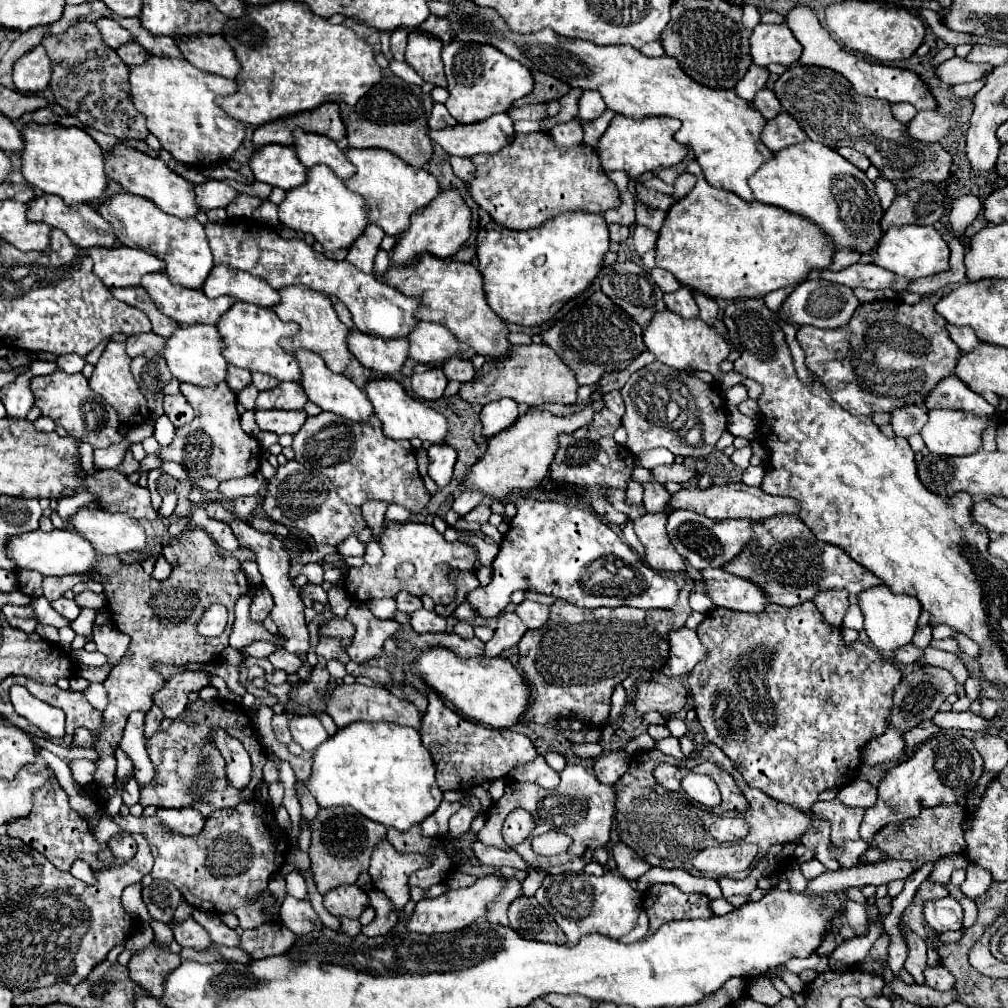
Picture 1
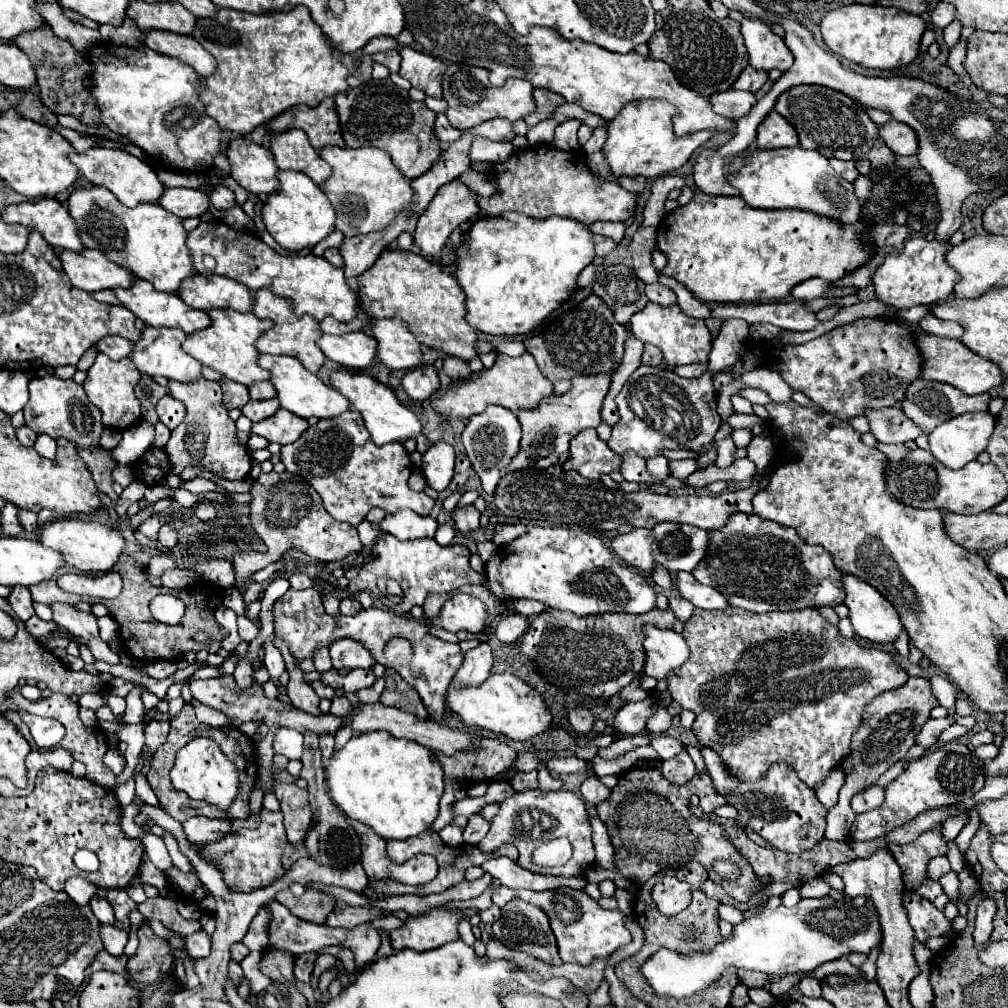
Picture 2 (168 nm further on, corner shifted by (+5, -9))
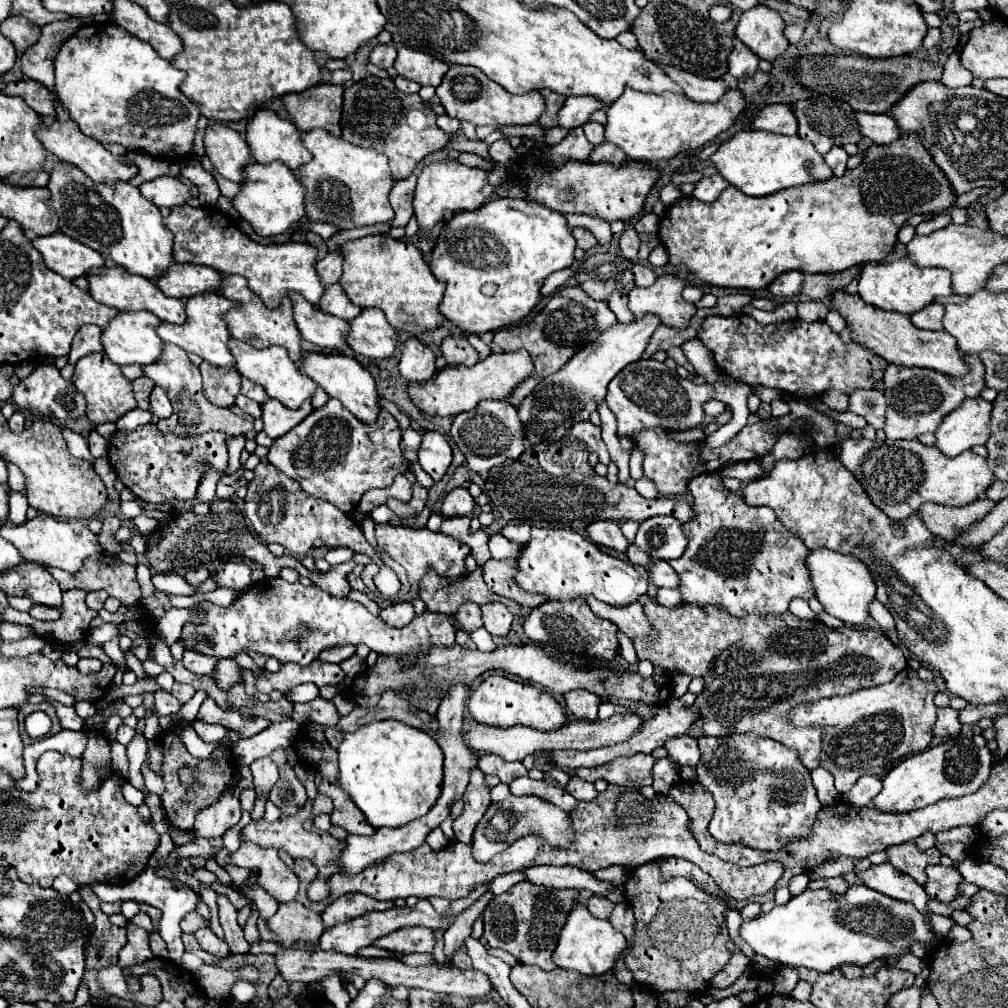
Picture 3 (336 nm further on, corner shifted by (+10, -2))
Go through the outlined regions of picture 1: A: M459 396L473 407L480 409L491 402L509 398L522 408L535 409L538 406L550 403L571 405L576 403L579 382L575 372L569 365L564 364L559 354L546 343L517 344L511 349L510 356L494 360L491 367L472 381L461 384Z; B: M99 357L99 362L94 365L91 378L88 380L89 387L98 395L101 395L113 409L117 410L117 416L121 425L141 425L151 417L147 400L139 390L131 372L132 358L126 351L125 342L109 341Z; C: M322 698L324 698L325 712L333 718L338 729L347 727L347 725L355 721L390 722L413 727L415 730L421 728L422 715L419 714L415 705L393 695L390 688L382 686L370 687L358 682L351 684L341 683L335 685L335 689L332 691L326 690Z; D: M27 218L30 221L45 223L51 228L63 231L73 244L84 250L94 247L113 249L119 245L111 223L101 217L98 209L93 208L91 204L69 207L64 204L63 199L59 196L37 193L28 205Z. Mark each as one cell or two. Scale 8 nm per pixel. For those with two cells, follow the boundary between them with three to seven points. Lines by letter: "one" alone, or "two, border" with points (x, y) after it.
A: one
B: one
C: one
D: one

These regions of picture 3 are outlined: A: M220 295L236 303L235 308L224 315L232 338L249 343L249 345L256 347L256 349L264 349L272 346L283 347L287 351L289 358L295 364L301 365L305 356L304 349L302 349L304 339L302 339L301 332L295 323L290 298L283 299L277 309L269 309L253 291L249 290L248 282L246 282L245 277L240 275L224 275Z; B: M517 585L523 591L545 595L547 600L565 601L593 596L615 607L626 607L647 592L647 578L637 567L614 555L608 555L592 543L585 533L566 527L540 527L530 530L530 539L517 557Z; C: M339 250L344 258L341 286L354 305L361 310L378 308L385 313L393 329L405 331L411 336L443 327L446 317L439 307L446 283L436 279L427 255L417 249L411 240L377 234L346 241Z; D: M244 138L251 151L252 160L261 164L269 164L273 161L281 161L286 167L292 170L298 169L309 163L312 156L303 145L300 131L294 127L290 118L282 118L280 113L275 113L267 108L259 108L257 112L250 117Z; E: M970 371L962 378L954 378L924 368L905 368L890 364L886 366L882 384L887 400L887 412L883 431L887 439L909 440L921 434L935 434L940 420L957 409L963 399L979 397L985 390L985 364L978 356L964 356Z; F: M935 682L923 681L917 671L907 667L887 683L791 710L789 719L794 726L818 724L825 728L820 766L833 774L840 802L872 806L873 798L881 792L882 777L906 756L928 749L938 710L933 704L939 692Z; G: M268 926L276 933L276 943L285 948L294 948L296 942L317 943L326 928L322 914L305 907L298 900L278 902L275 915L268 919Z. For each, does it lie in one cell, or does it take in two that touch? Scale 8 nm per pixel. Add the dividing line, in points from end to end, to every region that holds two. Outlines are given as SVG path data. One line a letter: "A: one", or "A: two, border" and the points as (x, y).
A: one
B: one
C: one
D: one
E: one
F: two, border (881, 778), (876, 775), (864, 774), (848, 790), (840, 794)
G: one

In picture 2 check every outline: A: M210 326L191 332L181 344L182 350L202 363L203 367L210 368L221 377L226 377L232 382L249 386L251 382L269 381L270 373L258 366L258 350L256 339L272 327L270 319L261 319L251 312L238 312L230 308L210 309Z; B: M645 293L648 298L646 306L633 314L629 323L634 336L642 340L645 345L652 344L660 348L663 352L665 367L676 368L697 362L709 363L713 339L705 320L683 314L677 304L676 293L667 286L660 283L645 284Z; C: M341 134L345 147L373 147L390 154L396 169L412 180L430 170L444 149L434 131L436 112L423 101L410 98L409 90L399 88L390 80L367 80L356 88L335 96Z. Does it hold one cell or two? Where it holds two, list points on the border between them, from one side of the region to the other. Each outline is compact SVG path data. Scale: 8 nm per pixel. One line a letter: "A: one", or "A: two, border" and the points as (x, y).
A: one
B: two, border (648, 301), (661, 305), (676, 303)
C: one

